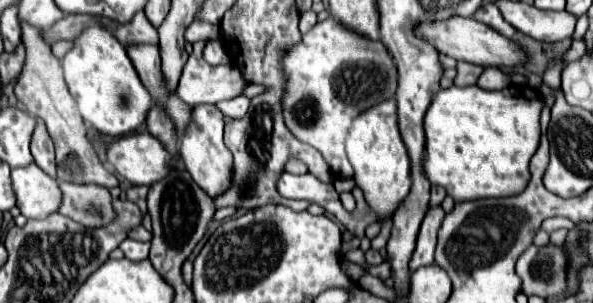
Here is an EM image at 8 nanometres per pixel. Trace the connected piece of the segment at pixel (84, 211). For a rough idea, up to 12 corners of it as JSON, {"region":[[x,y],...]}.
{"region":[[61,182],[59,214],[87,228],[115,218],[97,184]]}

